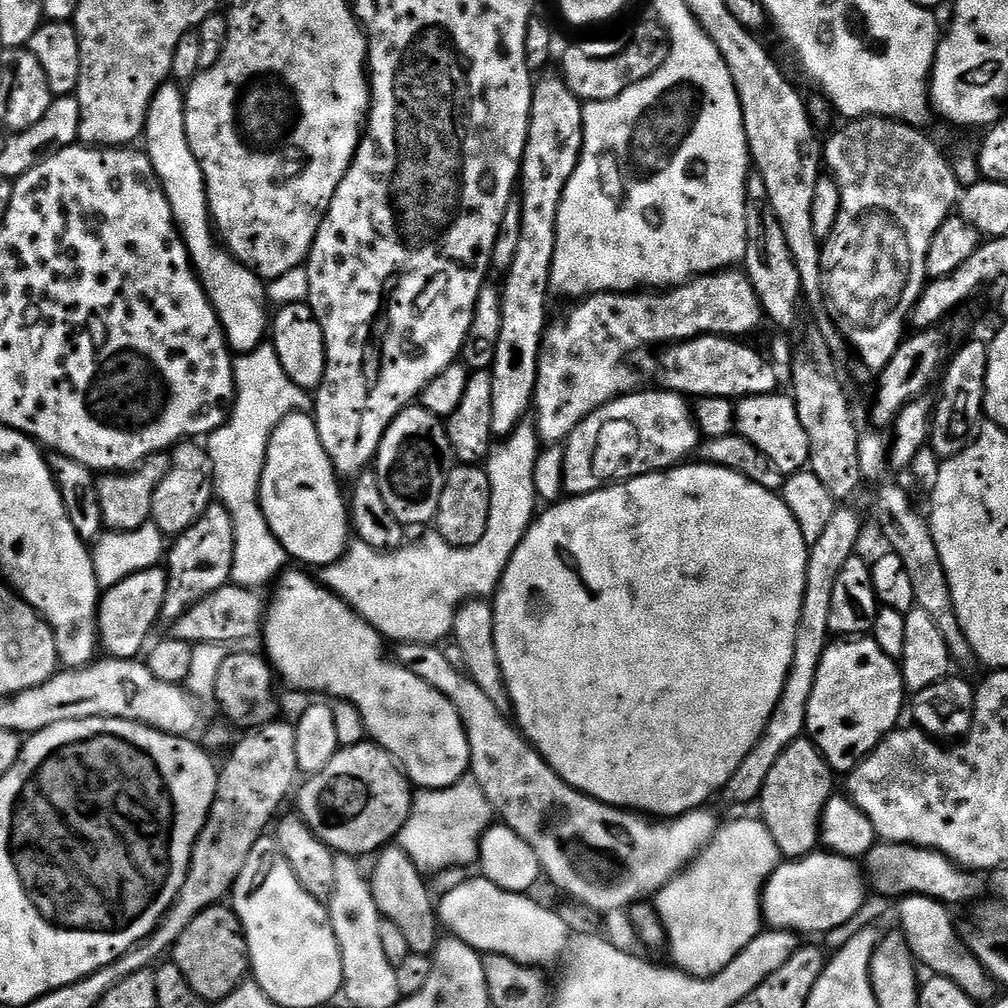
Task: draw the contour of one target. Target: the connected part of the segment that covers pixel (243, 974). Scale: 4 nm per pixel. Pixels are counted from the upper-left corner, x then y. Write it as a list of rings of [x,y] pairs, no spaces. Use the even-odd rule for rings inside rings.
[[[228,906],[208,908],[186,930],[182,930],[182,938],[172,948],[171,963],[186,974],[186,982],[194,986],[194,994],[198,994],[209,1002],[224,1000],[239,985],[244,983],[250,972],[248,963],[248,943],[236,913]]]

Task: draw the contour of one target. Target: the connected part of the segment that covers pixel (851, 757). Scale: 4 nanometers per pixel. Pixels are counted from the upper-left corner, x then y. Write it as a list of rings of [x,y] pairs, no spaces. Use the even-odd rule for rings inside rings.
[[[840,638],[835,642],[829,643],[827,650],[822,654],[822,662],[818,666],[818,678],[814,678],[814,691],[810,694],[810,706],[806,710],[806,736],[807,739],[811,740],[812,745],[823,754],[824,761],[832,768],[833,773],[840,774],[841,772],[841,774],[847,774],[859,766],[890,733],[896,731],[898,725],[901,723],[900,715],[903,712],[905,715],[906,689],[904,686],[904,676],[900,673],[899,663],[891,660],[882,650],[882,646],[878,646],[876,640],[871,638]]]

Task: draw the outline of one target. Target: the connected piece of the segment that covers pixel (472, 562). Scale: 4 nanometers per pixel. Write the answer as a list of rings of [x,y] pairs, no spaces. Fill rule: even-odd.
[[[525,422],[512,431],[508,436],[503,437],[493,447],[492,451],[488,453],[486,457],[486,471],[489,476],[490,482],[490,510],[489,510],[489,524],[485,534],[482,535],[482,540],[470,546],[469,548],[455,548],[454,545],[448,545],[435,531],[428,530],[424,537],[421,538],[417,544],[412,542],[405,543],[404,547],[396,548],[392,552],[379,552],[374,550],[374,546],[366,546],[366,542],[353,539],[348,545],[348,551],[344,553],[340,559],[333,562],[333,564],[327,565],[323,569],[324,576],[322,575],[322,583],[324,587],[329,588],[334,595],[345,600],[350,607],[357,612],[358,615],[364,620],[368,620],[375,626],[385,641],[392,642],[396,640],[397,645],[401,644],[434,644],[439,645],[441,642],[447,641],[452,634],[452,627],[454,626],[454,618],[456,617],[456,611],[462,607],[463,604],[467,604],[470,600],[478,600],[481,598],[492,598],[496,595],[496,587],[500,585],[500,579],[502,574],[506,570],[506,566],[510,562],[510,558],[514,554],[514,550],[518,550],[518,546],[522,542],[522,538],[528,532],[528,527],[532,525],[534,517],[537,515],[538,497],[536,494],[536,487],[534,486],[534,466],[536,465],[536,459],[539,458],[542,451],[542,441],[536,434],[535,423]]]

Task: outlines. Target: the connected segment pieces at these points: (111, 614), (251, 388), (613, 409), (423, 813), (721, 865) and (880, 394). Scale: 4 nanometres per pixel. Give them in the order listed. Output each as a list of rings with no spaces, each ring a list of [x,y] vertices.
[[[163,567],[147,568],[122,582],[118,586],[103,589],[100,606],[96,610],[98,644],[114,660],[135,660],[145,651],[148,635],[160,620],[162,602],[166,598],[168,574]]]
[[[271,342],[259,344],[254,350],[239,353],[233,359],[234,382],[236,383],[236,400],[232,404],[232,411],[228,413],[228,421],[209,432],[206,437],[206,447],[210,454],[210,462],[214,466],[215,495],[219,503],[226,506],[234,524],[234,566],[232,567],[231,583],[243,588],[263,589],[263,584],[271,585],[285,571],[290,557],[288,552],[278,542],[278,538],[270,530],[266,522],[266,514],[260,505],[260,483],[262,470],[266,462],[266,450],[270,446],[270,438],[274,430],[291,412],[311,413],[314,400],[309,389],[294,386],[290,382],[290,374],[282,370],[282,362],[278,362],[278,354]]]
[[[637,390],[626,396],[617,396],[608,404],[594,410],[570,433],[564,450],[564,492],[569,497],[585,496],[609,487],[617,482],[632,480],[635,476],[649,476],[651,472],[666,472],[669,468],[683,465],[688,456],[697,451],[702,443],[700,428],[696,425],[694,408],[678,392]]]
[[[465,778],[449,788],[417,791],[404,829],[399,834],[398,844],[416,863],[416,867],[425,873],[439,874],[447,868],[463,869],[464,864],[477,863],[480,839],[493,820],[494,813],[486,794],[482,794],[475,780]]]
[[[753,818],[721,823],[712,841],[654,897],[654,907],[664,927],[666,948],[672,951],[671,963],[681,972],[697,978],[716,976],[728,965],[762,930],[760,898],[764,883],[771,878],[781,860],[774,837],[770,830],[766,830],[763,820]]]
[[[939,327],[913,331],[911,334],[905,335],[904,341],[898,346],[898,350],[894,350],[894,358],[890,358],[890,362],[878,376],[880,385],[876,388],[876,401],[870,404],[871,427],[877,430],[891,429],[892,422],[896,419],[896,415],[899,414],[911,400],[921,399],[921,397],[927,393],[924,391],[926,391],[932,383],[932,387],[937,383],[938,377],[942,372],[942,365],[946,360],[946,352],[944,356],[944,336],[940,331],[941,329]]]

